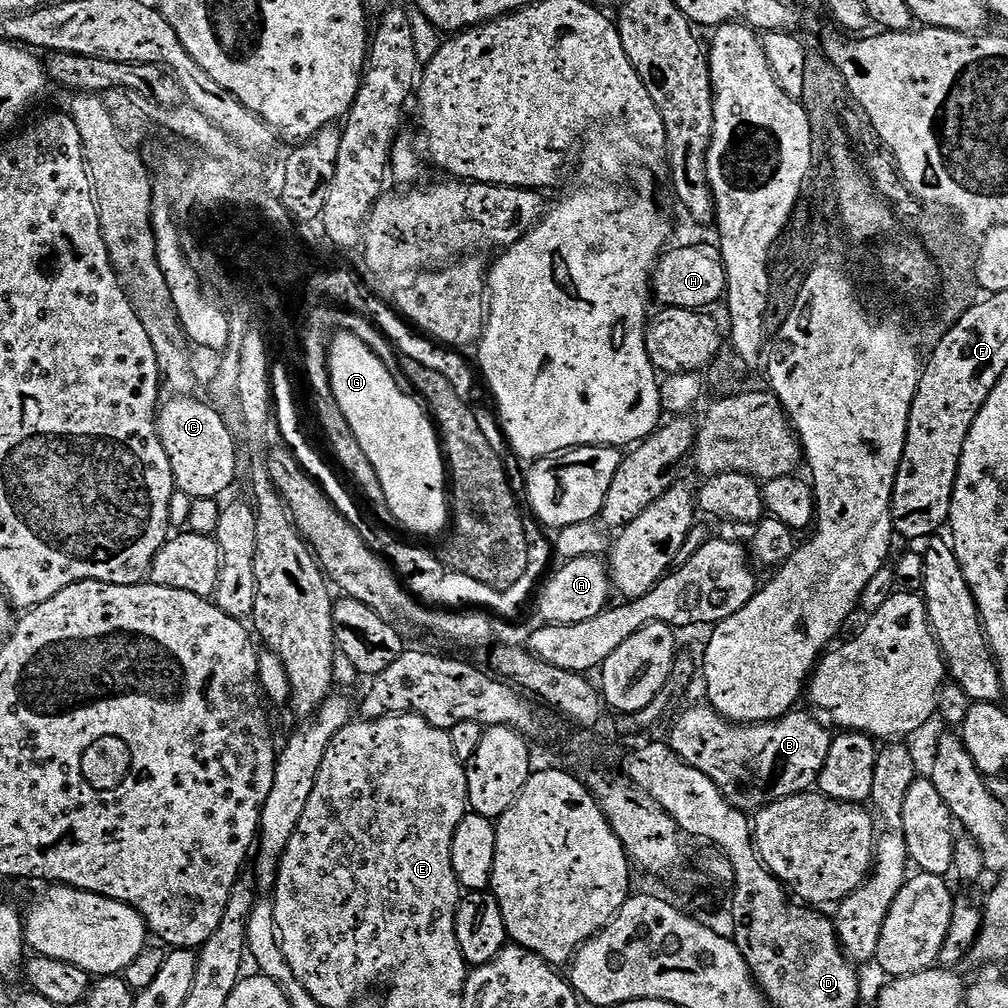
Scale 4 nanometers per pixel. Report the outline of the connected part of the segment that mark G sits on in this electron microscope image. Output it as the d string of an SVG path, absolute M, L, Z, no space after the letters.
M352 330L341 331L327 345L334 398L382 484L395 523L420 536L432 536L445 527L444 532L450 524L450 496L446 491L446 459L437 425L411 391L400 389L379 354L355 335L358 334Z

